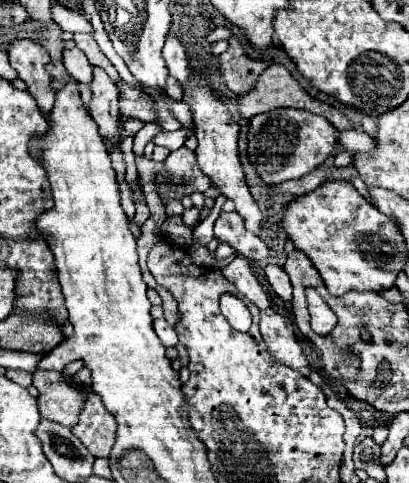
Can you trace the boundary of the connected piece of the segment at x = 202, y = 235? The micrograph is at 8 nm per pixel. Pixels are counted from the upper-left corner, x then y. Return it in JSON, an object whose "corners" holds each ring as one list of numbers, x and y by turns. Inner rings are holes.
{"corners":[[219,195,215,199,215,204,210,210,209,214,201,221,201,223,193,229,193,240,200,245,207,246,208,243,214,239,213,226,220,215,224,203,227,201,226,197]]}

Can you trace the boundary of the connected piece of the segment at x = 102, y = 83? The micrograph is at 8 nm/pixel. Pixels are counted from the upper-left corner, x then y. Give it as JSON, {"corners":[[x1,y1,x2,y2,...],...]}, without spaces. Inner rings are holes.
{"corners":[[95,67,93,81,89,87,93,91,93,97,91,97,91,103,87,105,87,111,95,119,95,123,99,125,99,135,113,145,121,143,123,129,119,123,121,113,117,107,119,93,117,93,115,83,109,79,109,75,103,69]]}

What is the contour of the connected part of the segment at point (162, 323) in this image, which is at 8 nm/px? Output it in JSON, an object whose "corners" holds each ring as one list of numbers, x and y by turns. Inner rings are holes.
{"corners":[[155,319,155,333,157,333,157,337,161,339,161,343,165,345,165,347,173,347,173,345,177,345,177,333,175,333,175,329,165,321,165,319]]}

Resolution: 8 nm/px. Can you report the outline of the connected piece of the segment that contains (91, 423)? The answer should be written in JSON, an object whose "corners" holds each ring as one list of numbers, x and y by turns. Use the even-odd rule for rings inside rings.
{"corners":[[89,389,89,399,79,417,79,423,71,429,93,457,109,457,115,443,115,417,107,413,101,399]]}

